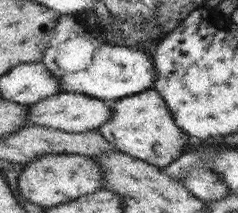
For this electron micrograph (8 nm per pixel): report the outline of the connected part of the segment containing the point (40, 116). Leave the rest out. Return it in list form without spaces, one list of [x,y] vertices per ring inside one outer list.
[[[77,92],[53,94],[29,105],[27,109],[29,126],[45,126],[73,133],[95,130],[109,117],[110,102]]]

